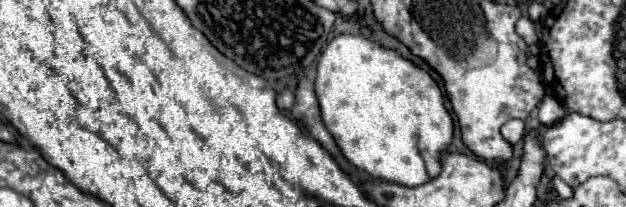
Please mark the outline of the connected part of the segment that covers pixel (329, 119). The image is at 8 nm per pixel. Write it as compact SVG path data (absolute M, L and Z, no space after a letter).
M364 35L334 37L318 61L316 95L326 129L356 169L408 187L440 175L440 155L454 135L452 117L430 73L394 49L380 47Z

